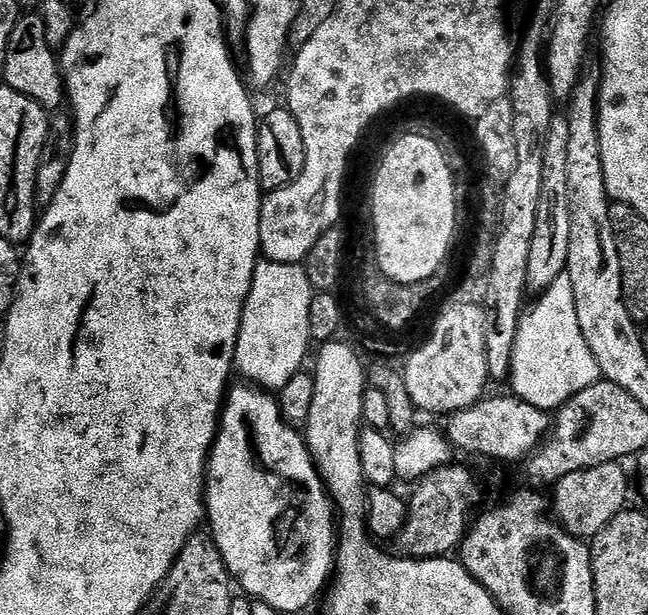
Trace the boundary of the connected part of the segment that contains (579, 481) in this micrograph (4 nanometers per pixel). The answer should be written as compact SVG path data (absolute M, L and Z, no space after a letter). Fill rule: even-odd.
M623 463L603 464L602 466L594 466L590 470L582 470L581 472L571 472L566 474L566 478L562 478L554 485L556 497L550 500L550 504L556 507L554 513L555 519L560 527L565 528L572 536L578 536L581 540L591 541L593 536L599 534L610 521L616 517L619 512L625 511L629 507L628 504L628 476L630 480L630 472L624 469Z

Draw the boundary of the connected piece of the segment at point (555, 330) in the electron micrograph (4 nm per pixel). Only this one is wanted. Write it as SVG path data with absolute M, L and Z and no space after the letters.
M568 275L559 276L549 288L539 293L537 300L540 301L521 315L510 380L516 383L514 392L521 400L551 413L574 398L574 394L596 383L601 375L594 354L590 354L590 346L586 346L586 338L582 338L582 326L578 326L574 286L570 286Z

